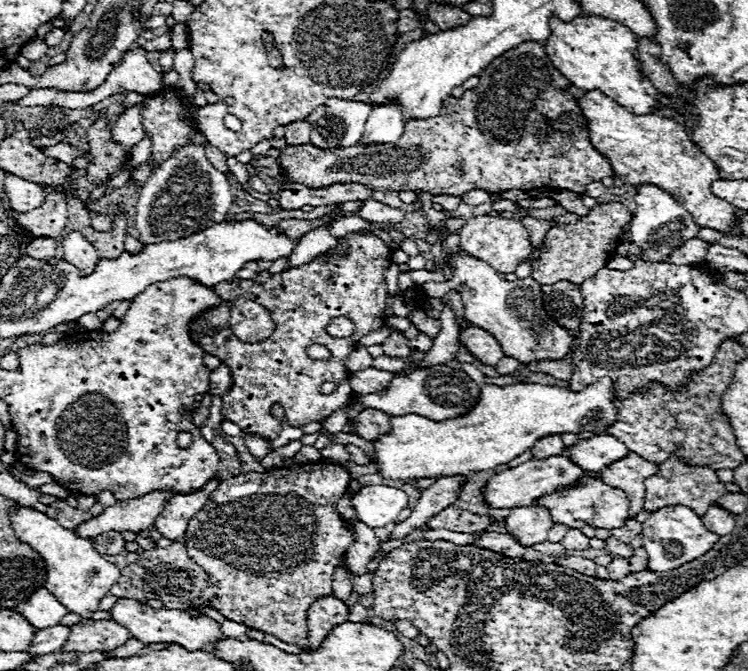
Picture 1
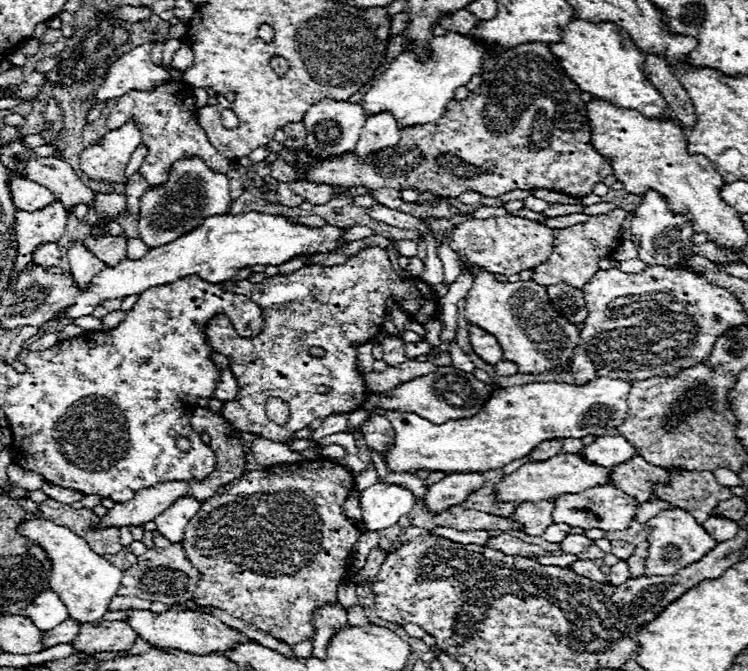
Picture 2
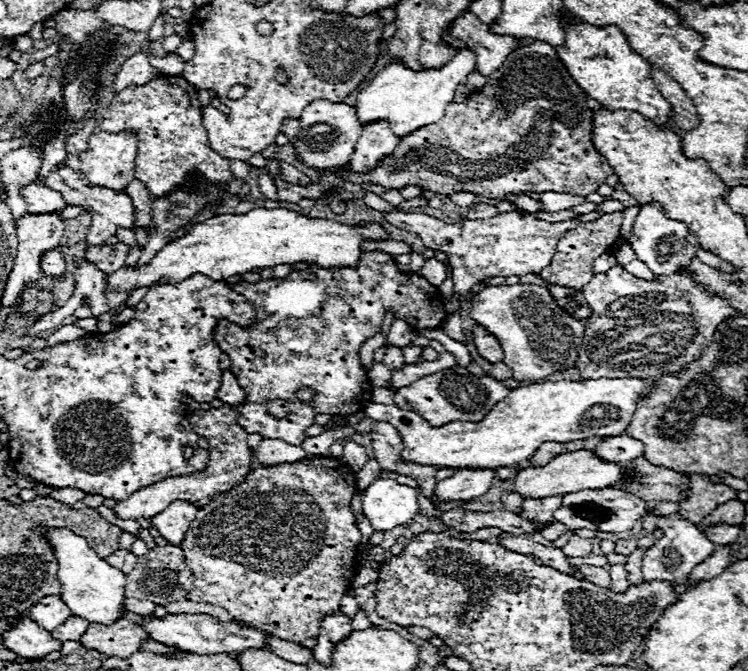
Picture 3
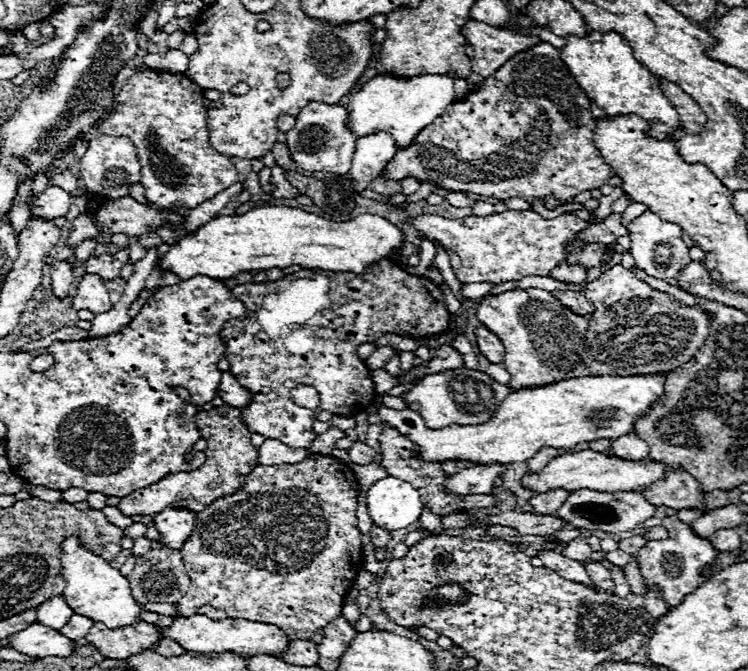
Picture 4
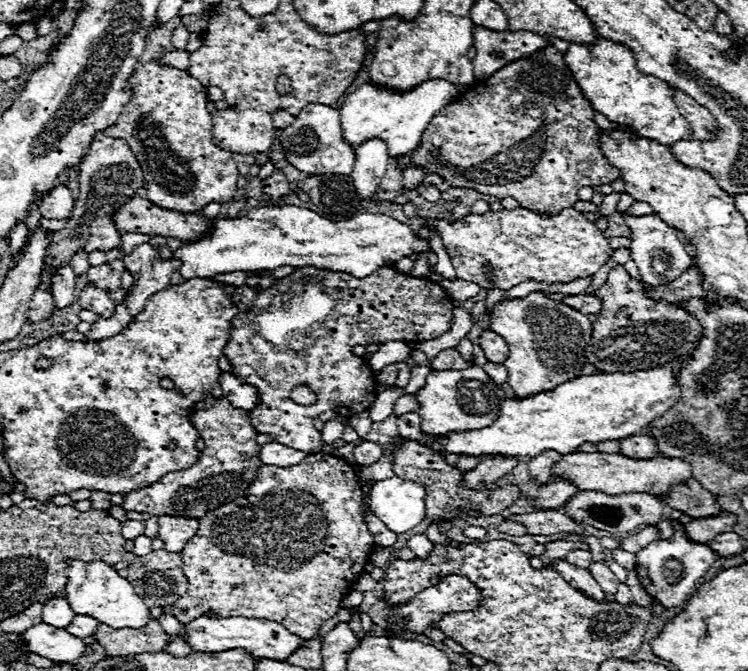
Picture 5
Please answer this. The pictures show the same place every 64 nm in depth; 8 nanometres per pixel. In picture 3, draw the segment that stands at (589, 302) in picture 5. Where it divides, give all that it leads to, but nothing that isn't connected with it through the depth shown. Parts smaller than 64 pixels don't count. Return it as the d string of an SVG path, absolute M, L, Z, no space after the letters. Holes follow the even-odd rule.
M550 286L548 290L554 296L556 304L562 306L564 312L570 312L570 316L574 316L576 320L584 320L584 318L588 318L592 314L590 306L586 304L586 300L584 300L580 290L576 290L576 288L562 288L562 286Z

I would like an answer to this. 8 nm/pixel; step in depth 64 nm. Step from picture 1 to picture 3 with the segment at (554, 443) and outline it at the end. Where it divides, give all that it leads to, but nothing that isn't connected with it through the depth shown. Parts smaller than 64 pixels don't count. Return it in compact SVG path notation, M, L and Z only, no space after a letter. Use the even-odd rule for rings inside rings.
M542 444L542 446L538 448L538 452L530 458L530 462L542 466L542 464L548 464L554 456L564 454L564 452L566 452L566 444Z

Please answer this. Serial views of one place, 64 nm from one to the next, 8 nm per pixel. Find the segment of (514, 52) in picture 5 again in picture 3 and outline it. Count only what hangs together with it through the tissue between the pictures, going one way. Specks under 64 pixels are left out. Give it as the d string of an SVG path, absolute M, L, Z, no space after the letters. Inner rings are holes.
M462 12L452 24L450 24L450 34L454 38L460 38L462 42L466 42L478 56L476 64L478 64L478 72L482 76L490 76L496 68L500 68L500 64L504 62L504 58L514 50L526 44L526 40L516 40L510 36L496 36L490 34L486 24L480 22L472 12Z

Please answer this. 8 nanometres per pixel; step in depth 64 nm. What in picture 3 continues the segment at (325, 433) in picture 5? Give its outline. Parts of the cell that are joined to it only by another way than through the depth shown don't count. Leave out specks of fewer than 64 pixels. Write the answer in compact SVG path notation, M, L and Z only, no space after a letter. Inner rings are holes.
M342 428L338 430L328 430L320 436L314 436L314 438L306 438L306 442L300 444L300 448L308 454L308 456L328 456L328 448L334 444L336 438L344 438L348 436L346 432L342 432Z

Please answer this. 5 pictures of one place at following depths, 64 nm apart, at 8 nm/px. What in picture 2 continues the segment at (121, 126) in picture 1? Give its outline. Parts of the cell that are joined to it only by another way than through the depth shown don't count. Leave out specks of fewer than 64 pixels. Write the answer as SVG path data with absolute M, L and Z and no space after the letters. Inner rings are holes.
M130 118L122 128L106 132L100 144L92 144L80 154L80 170L94 180L126 184L124 168L140 142L142 132Z

